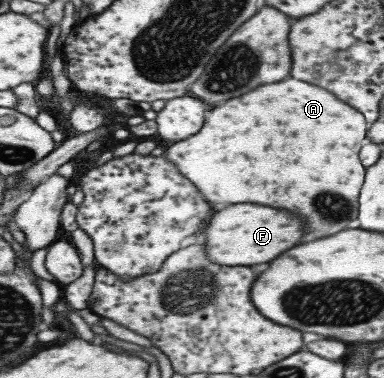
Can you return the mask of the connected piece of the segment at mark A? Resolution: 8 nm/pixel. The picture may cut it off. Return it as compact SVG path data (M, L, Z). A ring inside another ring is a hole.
M283 79L251 89L251 93L243 93L211 109L195 135L167 147L167 161L171 161L209 203L271 205L305 217L307 233L331 235L345 229L347 223L357 217L357 193L363 183L363 167L357 159L357 151L367 124L361 113L329 91L297 79Z

